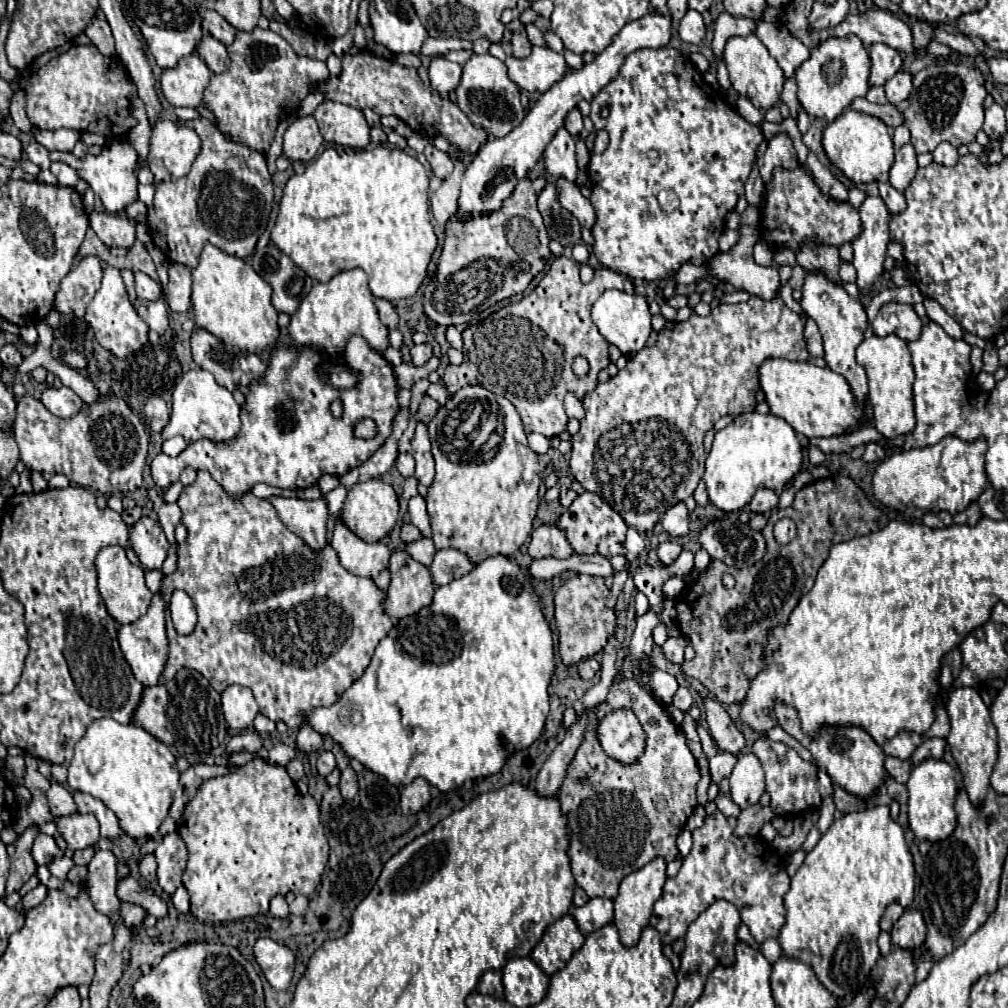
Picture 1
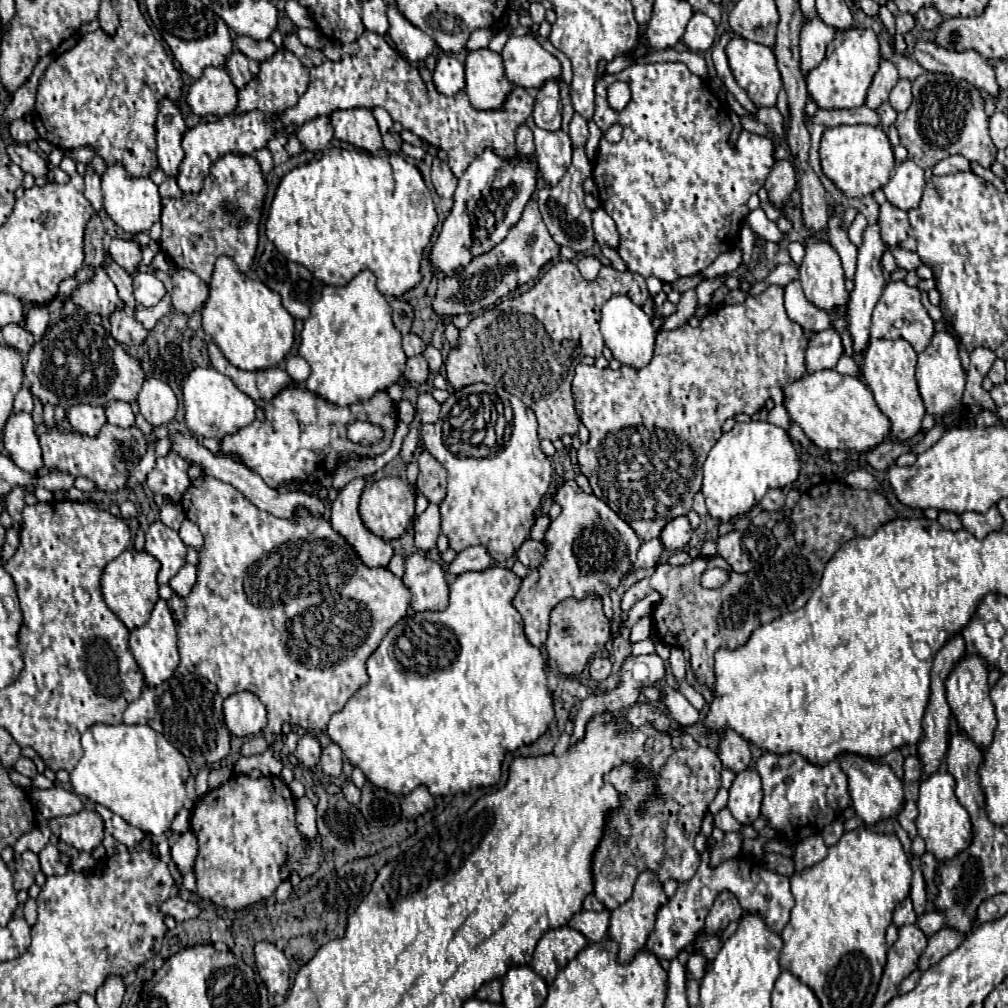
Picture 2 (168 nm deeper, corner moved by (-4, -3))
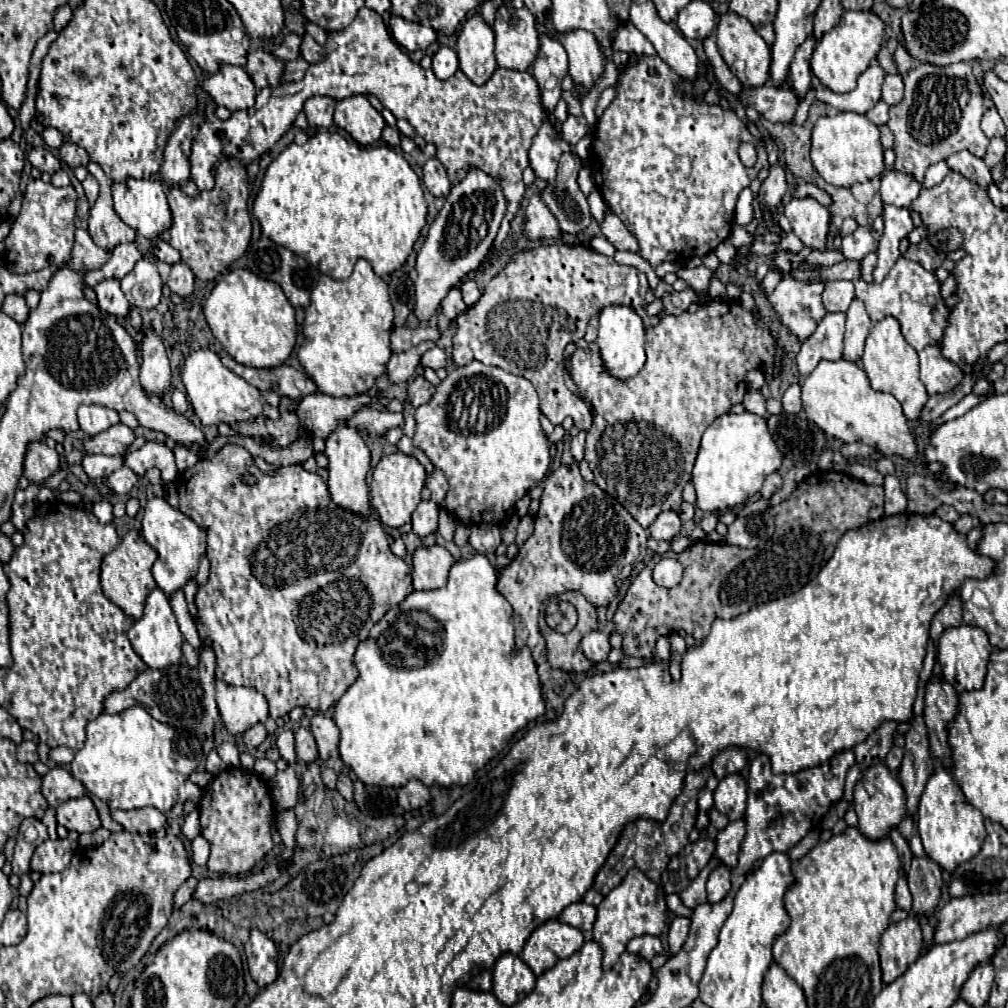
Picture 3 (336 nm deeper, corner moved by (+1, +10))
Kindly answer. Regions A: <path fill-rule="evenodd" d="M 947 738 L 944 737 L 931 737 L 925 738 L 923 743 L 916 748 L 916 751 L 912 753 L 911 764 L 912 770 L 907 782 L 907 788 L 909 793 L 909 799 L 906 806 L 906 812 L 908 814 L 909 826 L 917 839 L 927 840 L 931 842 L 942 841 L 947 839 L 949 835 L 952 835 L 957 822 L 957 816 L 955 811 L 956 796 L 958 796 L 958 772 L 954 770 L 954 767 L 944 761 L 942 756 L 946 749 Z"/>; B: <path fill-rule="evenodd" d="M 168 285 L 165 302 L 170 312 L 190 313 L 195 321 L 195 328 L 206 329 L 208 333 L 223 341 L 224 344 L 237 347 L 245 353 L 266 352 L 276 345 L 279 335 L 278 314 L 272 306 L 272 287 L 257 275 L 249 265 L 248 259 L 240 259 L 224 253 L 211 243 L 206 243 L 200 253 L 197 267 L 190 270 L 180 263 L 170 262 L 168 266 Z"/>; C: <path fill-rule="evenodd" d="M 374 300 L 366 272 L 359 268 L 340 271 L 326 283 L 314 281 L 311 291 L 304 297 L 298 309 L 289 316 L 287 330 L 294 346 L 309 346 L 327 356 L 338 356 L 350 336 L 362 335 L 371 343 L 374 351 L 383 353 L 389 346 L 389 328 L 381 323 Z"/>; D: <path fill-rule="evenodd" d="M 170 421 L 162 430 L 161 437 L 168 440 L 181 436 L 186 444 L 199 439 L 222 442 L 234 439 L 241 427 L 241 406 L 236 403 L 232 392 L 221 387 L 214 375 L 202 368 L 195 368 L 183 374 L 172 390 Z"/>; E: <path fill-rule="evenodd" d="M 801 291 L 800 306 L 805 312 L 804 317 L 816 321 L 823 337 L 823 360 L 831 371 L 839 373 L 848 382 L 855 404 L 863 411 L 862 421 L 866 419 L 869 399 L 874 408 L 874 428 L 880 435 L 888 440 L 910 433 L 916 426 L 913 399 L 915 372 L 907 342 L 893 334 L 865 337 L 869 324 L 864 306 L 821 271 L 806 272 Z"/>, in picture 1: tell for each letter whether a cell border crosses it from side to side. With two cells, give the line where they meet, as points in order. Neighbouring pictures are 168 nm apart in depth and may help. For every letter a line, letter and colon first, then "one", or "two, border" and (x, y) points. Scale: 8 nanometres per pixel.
A: two, border (941, 758), (923, 758), (912, 765)
B: two, border (191, 270), (190, 291), (191, 311)
C: one
D: one
E: two, border (865, 337), (855, 348), (854, 356), (865, 371), (869, 398)

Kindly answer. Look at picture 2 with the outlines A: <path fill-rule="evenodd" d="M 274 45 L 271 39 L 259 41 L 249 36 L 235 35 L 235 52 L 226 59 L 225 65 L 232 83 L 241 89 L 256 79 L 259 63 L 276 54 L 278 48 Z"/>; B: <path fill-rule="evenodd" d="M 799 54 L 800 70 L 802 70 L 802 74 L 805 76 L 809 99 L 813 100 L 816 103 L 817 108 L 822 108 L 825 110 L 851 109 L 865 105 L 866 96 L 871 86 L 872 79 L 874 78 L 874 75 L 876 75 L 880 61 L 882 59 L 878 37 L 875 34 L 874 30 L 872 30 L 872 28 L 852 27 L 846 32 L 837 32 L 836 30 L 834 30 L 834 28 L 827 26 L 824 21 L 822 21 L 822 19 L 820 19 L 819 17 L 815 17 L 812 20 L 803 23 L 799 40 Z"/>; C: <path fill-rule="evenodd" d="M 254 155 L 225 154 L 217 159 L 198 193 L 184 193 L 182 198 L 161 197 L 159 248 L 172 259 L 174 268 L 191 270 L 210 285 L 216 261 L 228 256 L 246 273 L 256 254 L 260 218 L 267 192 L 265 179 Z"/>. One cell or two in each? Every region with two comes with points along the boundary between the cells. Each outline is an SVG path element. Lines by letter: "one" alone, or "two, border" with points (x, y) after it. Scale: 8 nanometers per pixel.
A: two, border (235, 49), (237, 48), (248, 57), (259, 62)
B: two, border (837, 32), (828, 42), (823, 59), (806, 76)
C: one

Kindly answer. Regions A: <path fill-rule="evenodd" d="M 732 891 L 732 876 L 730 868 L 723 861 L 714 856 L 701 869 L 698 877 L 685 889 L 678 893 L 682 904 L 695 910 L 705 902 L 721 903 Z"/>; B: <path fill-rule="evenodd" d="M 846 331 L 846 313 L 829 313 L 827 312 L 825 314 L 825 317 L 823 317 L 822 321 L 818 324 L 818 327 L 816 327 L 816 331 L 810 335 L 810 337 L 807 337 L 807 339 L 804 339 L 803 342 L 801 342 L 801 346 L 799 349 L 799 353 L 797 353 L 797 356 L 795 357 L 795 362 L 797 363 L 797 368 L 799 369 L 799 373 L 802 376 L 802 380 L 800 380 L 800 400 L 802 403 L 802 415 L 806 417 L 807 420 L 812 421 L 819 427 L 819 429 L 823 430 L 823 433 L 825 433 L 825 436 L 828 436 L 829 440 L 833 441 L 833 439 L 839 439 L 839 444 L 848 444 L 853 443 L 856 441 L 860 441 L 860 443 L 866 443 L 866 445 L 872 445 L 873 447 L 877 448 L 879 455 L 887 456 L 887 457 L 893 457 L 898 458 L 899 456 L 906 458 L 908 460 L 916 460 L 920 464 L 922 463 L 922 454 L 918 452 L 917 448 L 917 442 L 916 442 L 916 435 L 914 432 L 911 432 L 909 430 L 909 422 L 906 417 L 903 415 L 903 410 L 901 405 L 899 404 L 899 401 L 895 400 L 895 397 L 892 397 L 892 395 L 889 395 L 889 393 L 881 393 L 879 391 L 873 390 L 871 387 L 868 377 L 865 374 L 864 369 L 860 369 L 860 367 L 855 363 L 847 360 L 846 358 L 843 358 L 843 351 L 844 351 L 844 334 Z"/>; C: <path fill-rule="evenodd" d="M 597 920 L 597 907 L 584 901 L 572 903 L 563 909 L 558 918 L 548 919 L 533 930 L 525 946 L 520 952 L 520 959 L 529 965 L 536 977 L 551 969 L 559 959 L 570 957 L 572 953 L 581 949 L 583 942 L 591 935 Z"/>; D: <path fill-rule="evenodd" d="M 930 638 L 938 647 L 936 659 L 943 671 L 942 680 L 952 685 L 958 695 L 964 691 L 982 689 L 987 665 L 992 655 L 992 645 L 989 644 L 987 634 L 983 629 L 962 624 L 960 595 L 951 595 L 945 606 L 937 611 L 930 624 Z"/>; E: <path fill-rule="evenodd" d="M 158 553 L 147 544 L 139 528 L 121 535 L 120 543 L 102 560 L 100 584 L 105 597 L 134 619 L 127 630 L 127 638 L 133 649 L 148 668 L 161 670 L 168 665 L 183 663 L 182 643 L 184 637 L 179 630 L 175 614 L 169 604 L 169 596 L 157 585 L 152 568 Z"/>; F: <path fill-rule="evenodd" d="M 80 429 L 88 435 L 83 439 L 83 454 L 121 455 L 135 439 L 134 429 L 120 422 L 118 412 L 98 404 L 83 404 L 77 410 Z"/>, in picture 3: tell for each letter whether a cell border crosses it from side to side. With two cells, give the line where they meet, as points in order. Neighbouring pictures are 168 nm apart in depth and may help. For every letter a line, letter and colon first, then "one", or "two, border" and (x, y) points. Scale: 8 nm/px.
A: two, border (723, 864), (717, 866), (706, 878), (705, 898), (707, 901)
B: two, border (842, 358), (834, 360), (823, 358), (810, 372), (802, 377)
C: two, border (558, 917), (560, 920), (578, 928), (586, 935)
D: two, border (961, 624), (947, 628), (937, 640), (937, 646)
E: two, border (158, 586), (146, 597), (142, 614), (134, 620)
F: two, border (120, 422), (104, 430), (88, 436)

